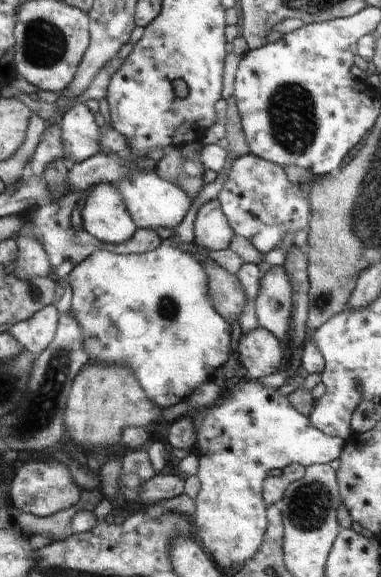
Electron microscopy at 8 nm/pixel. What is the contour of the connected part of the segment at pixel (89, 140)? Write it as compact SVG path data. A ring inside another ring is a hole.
M77 104L71 107L63 117L61 121L62 133L64 136L64 145L66 145L66 153L68 153L68 162L71 162L71 166L77 163L82 163L90 159L93 155L100 152L100 129L94 121L94 114L85 104Z

